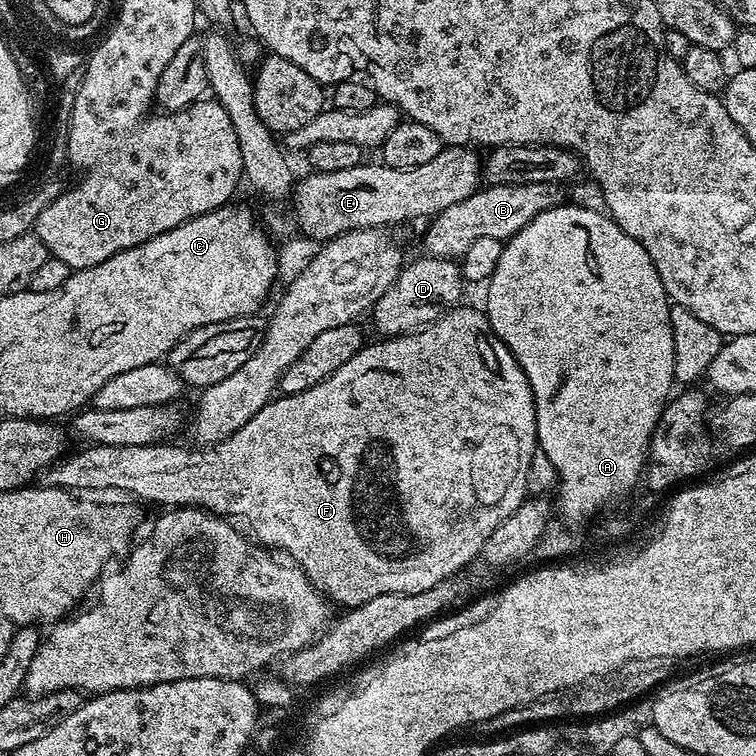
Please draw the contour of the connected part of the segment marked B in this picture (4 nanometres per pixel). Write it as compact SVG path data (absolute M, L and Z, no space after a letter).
M538 182L537 184L488 184L470 194L462 202L442 210L431 217L428 233L424 236L424 252L429 256L459 258L477 238L498 238L507 242L522 226L535 216L565 203L561 185Z

